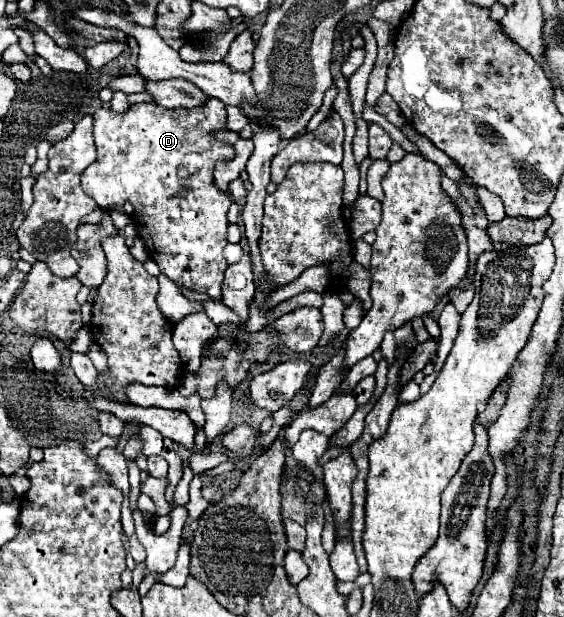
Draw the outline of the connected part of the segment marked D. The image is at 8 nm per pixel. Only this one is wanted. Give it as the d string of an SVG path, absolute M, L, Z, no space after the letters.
M209 98L203 106L191 110L167 110L155 104L137 104L131 106L127 114L117 114L111 108L99 108L93 114L97 162L81 176L83 190L95 198L101 208L121 204L123 200L133 204L133 224L145 240L151 258L167 278L177 286L207 293L215 301L222 300L223 272L227 268L223 248L227 244L227 210L231 200L215 186L213 168L217 162L233 158L233 146L213 142L211 134L225 128L225 118L225 104L217 98Z

